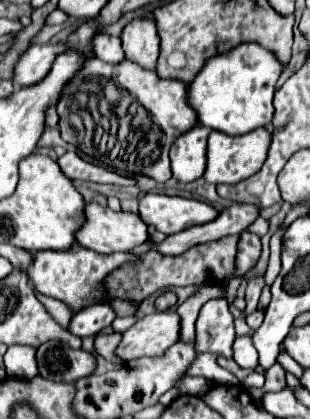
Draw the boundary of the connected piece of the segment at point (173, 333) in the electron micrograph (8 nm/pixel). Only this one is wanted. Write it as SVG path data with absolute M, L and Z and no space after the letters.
M175 310L153 312L137 320L127 332L117 348L117 356L123 362L141 358L141 356L161 356L169 346L179 340L181 334L181 316Z

